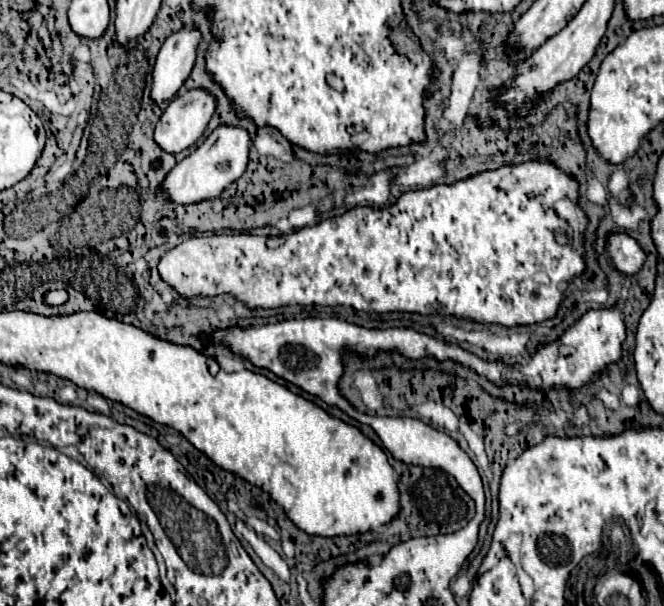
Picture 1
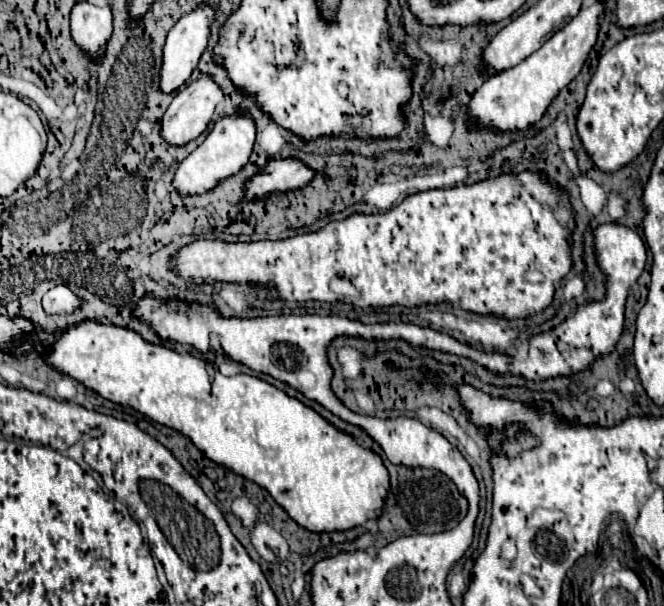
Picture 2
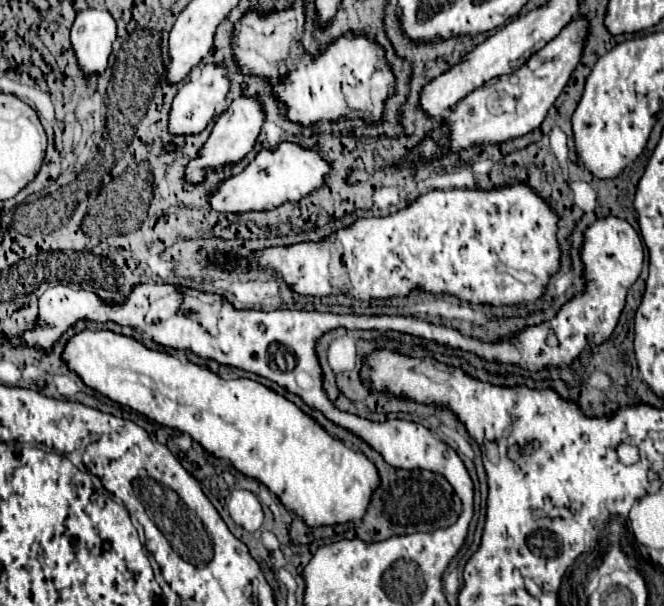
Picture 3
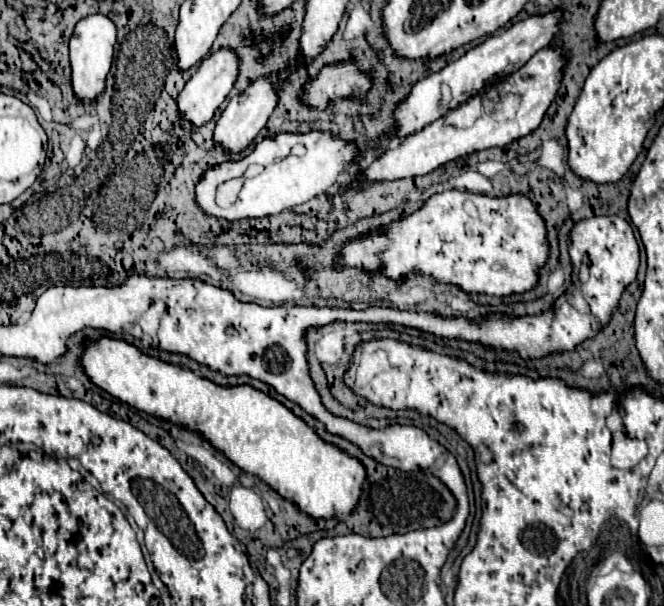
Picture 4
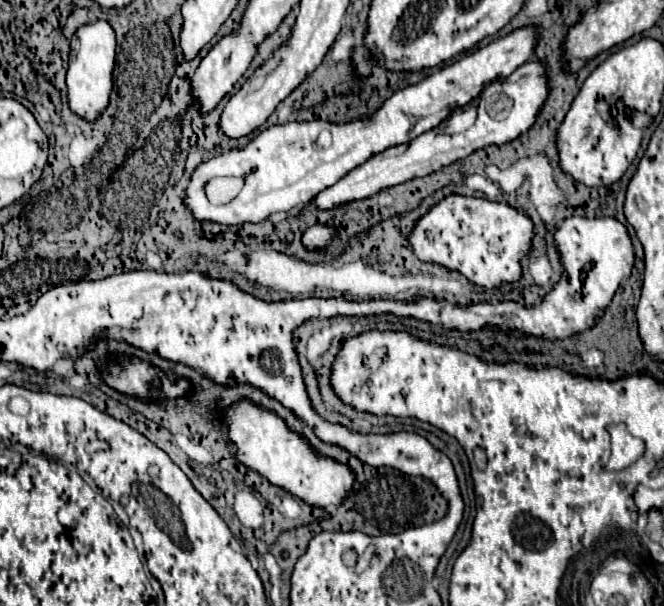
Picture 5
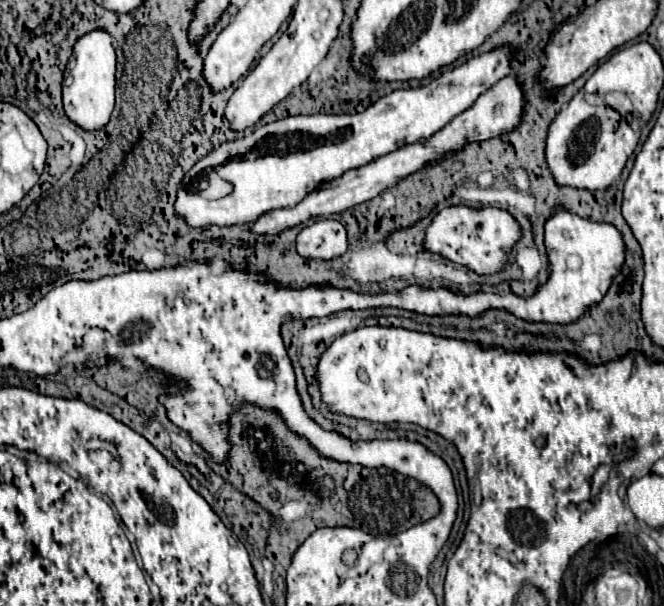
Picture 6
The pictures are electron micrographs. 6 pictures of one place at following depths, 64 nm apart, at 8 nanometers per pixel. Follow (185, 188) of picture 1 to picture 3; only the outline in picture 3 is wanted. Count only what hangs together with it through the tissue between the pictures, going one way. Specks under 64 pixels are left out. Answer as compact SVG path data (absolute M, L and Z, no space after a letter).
M244 96L236 98L232 102L232 106L216 120L212 134L206 140L206 144L200 148L198 156L186 164L182 178L188 184L200 184L200 182L204 182L208 170L222 170L226 164L238 164L254 148L262 122L264 122L264 112L256 98L244 98Z

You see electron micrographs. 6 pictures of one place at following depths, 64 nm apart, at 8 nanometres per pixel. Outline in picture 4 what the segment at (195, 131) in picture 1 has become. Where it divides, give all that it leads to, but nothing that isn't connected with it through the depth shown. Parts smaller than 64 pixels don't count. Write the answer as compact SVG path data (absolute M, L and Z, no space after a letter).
M222 48L222 50L214 52L210 58L204 58L202 64L198 66L198 72L186 82L186 86L180 90L180 94L176 98L180 118L184 122L190 122L192 126L204 126L206 122L210 122L214 112L218 110L218 106L230 94L230 90L236 82L236 74L238 74L238 56L232 50Z

